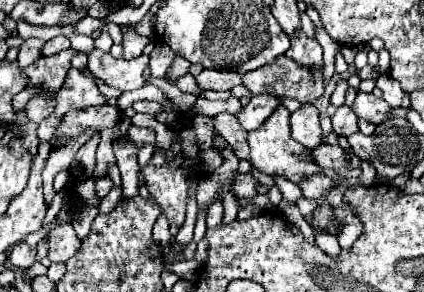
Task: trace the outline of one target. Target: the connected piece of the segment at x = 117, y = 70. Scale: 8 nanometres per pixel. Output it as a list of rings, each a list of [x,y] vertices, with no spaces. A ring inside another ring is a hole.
[[[94,49],[88,55],[88,69],[106,85],[116,87],[120,91],[140,89],[144,85],[142,73],[146,67],[148,67],[148,55],[140,55],[138,59],[132,61],[116,59],[110,53],[102,53],[100,49]]]

